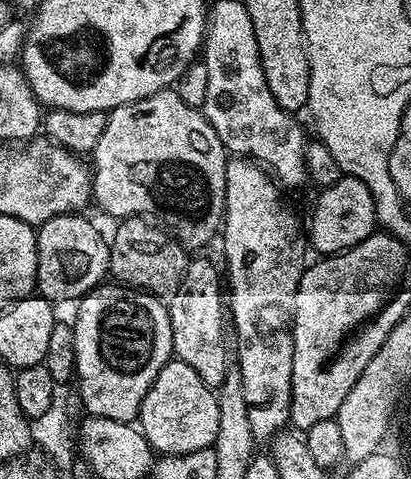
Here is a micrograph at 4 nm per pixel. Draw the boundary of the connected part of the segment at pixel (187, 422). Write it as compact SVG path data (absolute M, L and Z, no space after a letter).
M171 360L160 368L148 396L144 396L138 413L142 434L151 450L159 455L192 454L213 447L220 424L217 393L188 364Z

